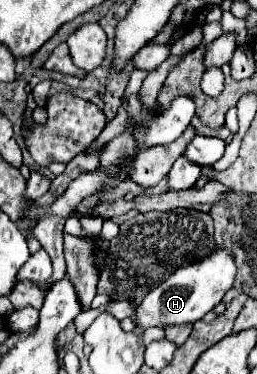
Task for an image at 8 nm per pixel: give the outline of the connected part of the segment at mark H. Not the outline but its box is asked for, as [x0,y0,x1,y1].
[135,249,235,333]

